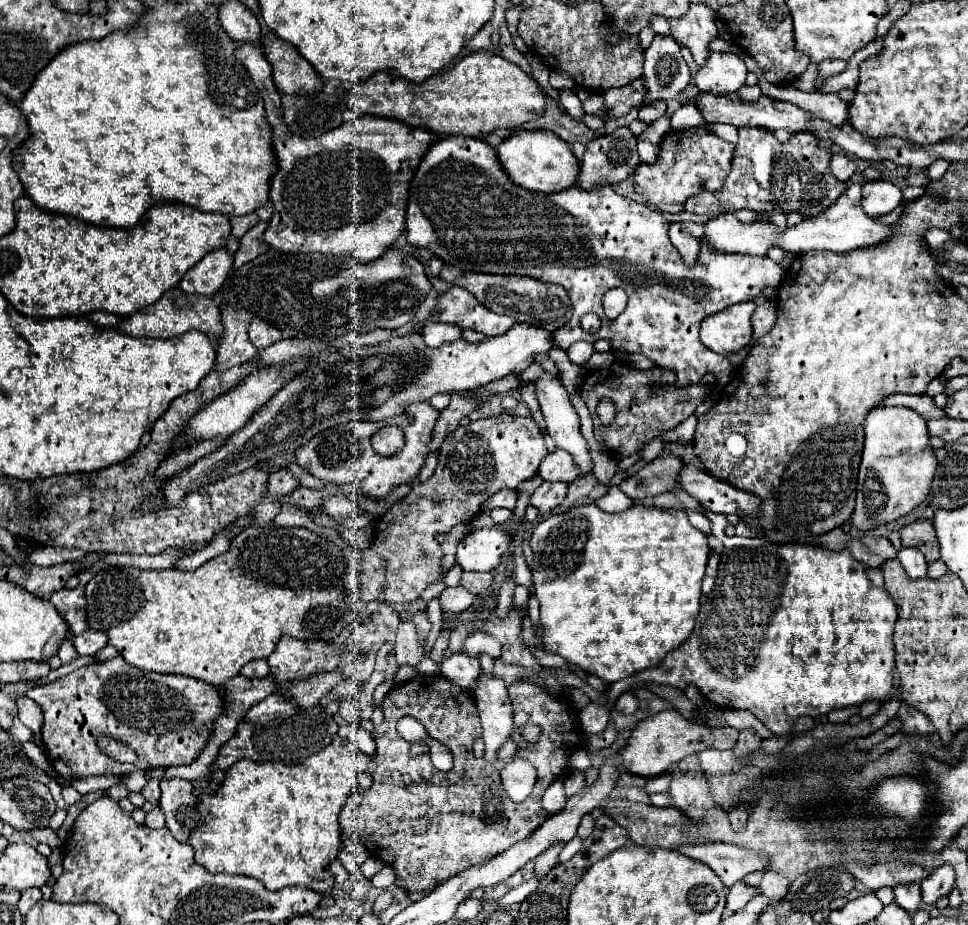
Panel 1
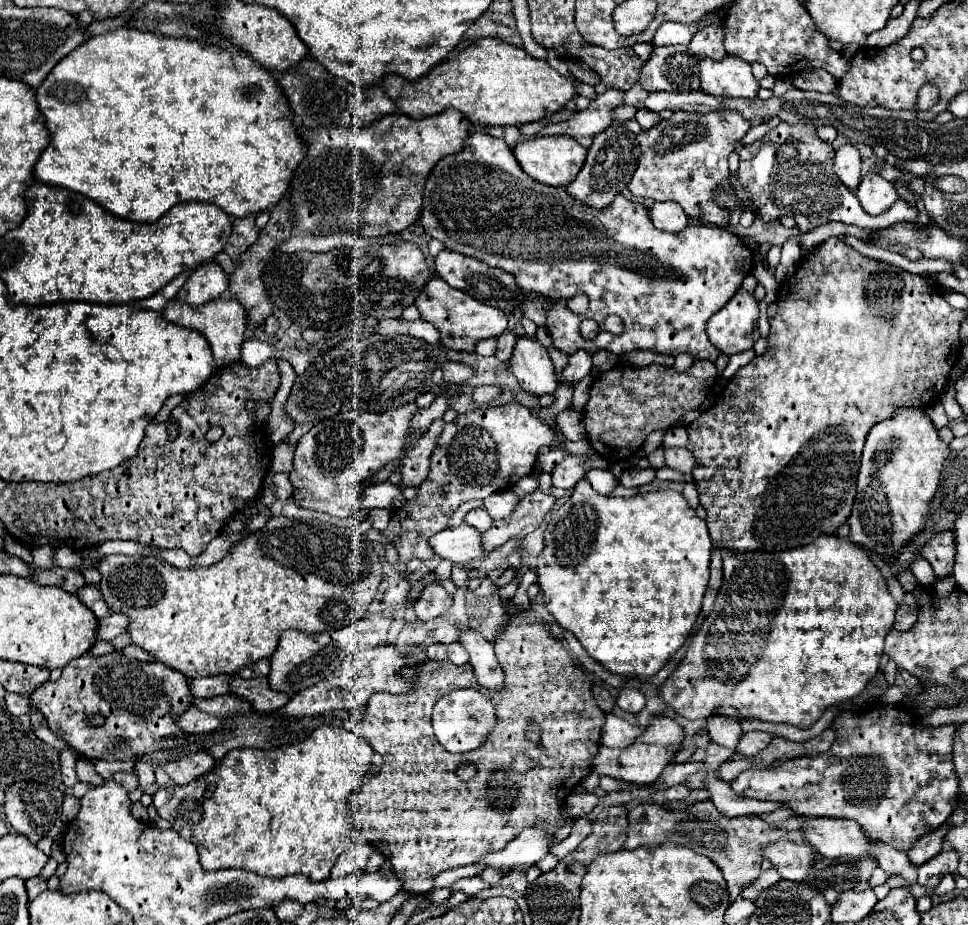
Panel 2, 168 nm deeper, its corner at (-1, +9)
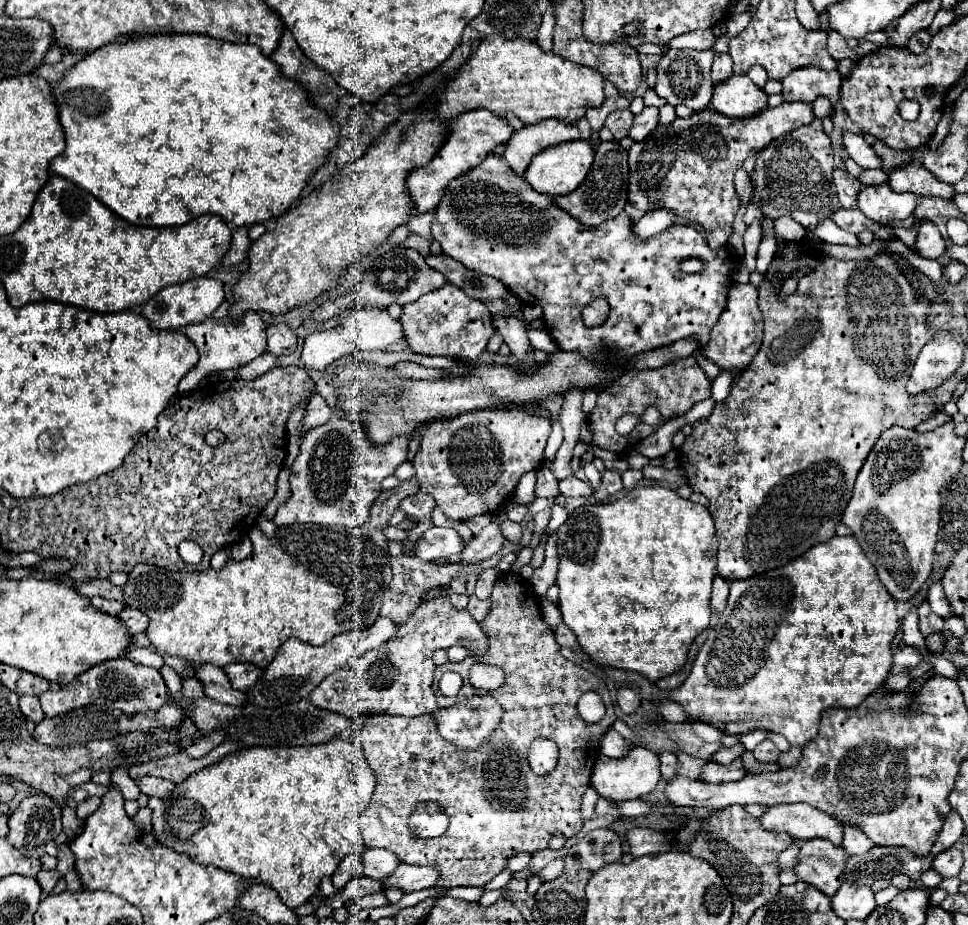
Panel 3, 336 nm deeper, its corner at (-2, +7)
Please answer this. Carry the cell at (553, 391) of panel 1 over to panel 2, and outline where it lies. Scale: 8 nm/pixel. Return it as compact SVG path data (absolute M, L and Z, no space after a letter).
M519 337L519 345L509 363L519 385L531 395L553 395L559 387L555 365L547 349L537 341Z

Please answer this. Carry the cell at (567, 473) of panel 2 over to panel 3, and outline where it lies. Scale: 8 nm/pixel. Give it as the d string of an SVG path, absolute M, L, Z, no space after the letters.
M578 477L560 481L558 489L560 489L560 493L566 495L566 497L590 497L590 495L592 495L592 487L590 487L588 483L584 483L584 481L580 481Z

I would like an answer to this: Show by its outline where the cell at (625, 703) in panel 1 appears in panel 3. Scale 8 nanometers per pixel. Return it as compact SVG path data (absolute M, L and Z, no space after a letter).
M622 687L616 693L616 703L624 713L634 713L640 707L640 697L636 695L636 691L632 691L630 687Z

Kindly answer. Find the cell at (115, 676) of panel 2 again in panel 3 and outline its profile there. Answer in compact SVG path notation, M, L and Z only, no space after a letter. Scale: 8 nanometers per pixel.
M122 657L122 659L112 659L108 663L100 663L92 669L88 669L84 675L80 675L72 683L68 683L68 687L62 687L56 693L46 691L44 695L40 695L40 703L42 703L46 717L60 715L70 709L80 709L84 705L94 705L96 701L104 701L104 705L122 709L124 713L138 713L144 709L160 709L162 705L166 705L168 689L164 685L162 675L156 669L138 665L138 663Z

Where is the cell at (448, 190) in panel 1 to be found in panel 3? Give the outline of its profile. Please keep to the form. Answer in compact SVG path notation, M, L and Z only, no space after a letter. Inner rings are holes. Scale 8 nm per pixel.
M488 155L480 167L448 185L432 223L432 237L440 241L444 255L460 261L476 273L502 281L520 301L530 301L532 297L532 301L544 309L548 333L564 351L576 349L588 357L600 357L602 353L626 357L658 349L684 337L698 337L700 345L708 343L710 331L726 307L726 295L732 283L730 271L738 265L736 257L726 247L716 251L710 249L704 235L686 225L672 225L662 231L662 235L648 237L646 241L636 239L632 235L632 221L626 213L620 213L616 219L602 223L600 227L584 227L566 211L560 211L560 207L552 203L550 195L532 191L524 179L516 179L510 173L512 171L508 171L502 157ZM690 255L706 261L702 273L688 275L680 271L680 261ZM596 297L606 297L610 315L602 325L586 327L580 315L586 303Z

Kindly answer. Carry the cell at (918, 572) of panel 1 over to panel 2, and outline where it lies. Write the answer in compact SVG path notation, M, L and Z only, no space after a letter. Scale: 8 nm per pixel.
M915 557L915 559L913 559L911 571L913 571L913 575L917 577L917 581L919 581L923 587L933 587L935 573L933 573L931 565L927 565L927 561L925 561L923 557Z

